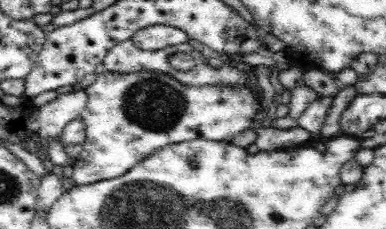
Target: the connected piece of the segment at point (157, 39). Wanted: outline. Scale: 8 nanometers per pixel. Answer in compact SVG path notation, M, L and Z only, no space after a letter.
M155 25L138 30L131 38L139 50L164 50L169 46L187 43L188 36L172 26Z

